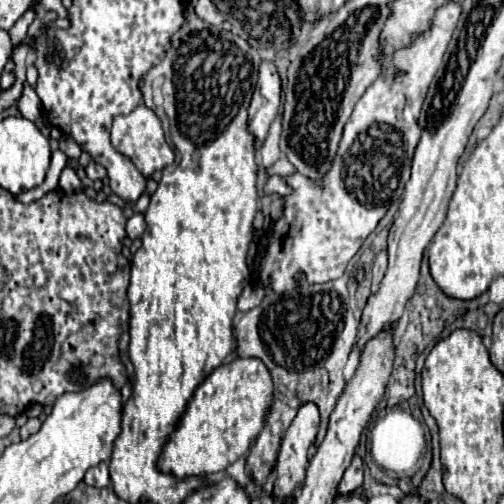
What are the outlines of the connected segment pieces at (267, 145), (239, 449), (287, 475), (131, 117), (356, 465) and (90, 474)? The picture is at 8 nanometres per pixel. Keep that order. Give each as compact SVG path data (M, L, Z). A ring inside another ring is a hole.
M278 115L272 122L262 146L260 146L260 168L270 168L280 158L280 136L282 132L282 117Z
M232 358L230 362L218 366L194 392L178 428L174 430L172 438L162 450L162 456L158 460L158 468L166 474L174 474L176 478L186 476L210 476L212 472L224 470L228 464L236 462L240 456L244 456L252 444L252 440L258 438L258 434L264 428L266 412L272 406L272 378L258 358Z
M304 402L282 438L276 464L278 478L272 492L274 496L282 496L286 500L288 496L296 494L300 482L306 476L308 446L314 442L318 426L320 426L318 406L314 402Z
M144 104L134 108L126 116L116 116L114 118L114 124L112 124L112 144L114 144L114 148L118 152L122 152L124 156L128 156L134 162L134 166L142 172L144 178L148 178L152 172L162 170L162 168L166 168L168 164L174 162L174 152L166 144L162 122L154 114L154 110L146 108Z
M356 454L352 458L352 464L348 466L348 470L344 472L344 476L340 480L338 492L352 492L358 486L362 486L362 458Z
M101 462L99 465L90 468L84 476L84 482L88 486L96 488L108 487L111 484L109 466L106 462Z

